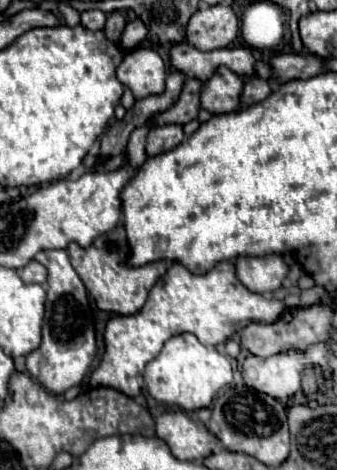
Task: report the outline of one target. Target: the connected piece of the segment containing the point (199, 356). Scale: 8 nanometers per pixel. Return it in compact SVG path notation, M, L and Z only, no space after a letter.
M181 333L171 337L161 353L147 363L145 369L145 383L149 389L149 395L161 403L179 405L183 411L195 411L209 407L215 393L231 383L231 363L227 355L221 355L215 347L207 347L199 343L199 339L193 333Z

